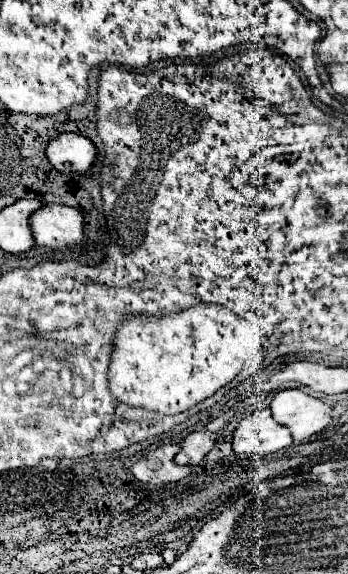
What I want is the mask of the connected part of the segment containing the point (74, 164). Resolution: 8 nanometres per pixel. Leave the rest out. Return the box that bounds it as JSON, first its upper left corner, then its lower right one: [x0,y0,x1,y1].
[46,132,96,174]

